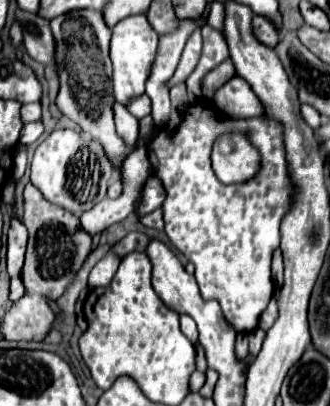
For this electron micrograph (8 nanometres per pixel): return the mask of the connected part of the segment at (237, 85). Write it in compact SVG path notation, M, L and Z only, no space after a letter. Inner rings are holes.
M235 75L221 89L217 89L215 99L217 99L221 109L229 111L235 117L237 115L239 117L257 117L257 115L263 113L261 101L251 91L249 83L239 75Z

